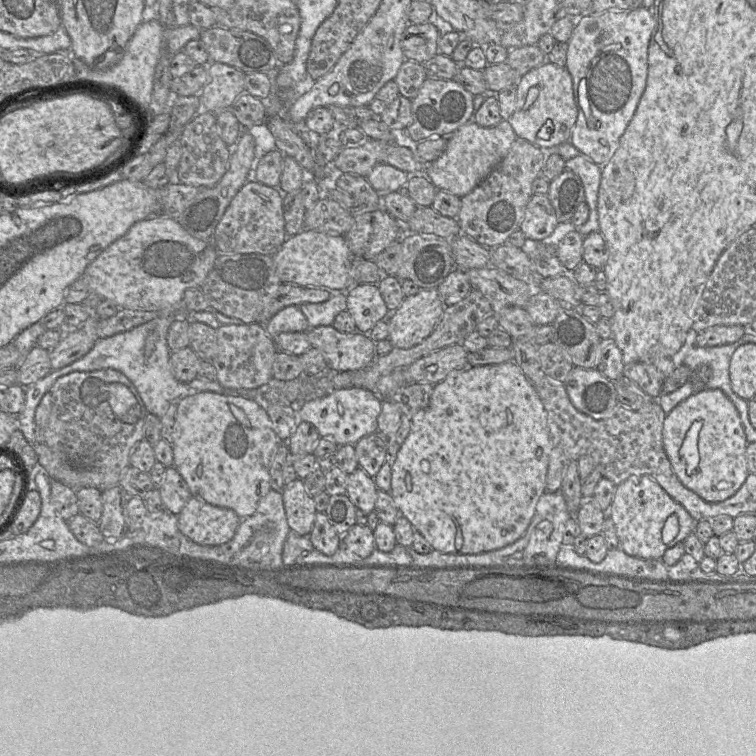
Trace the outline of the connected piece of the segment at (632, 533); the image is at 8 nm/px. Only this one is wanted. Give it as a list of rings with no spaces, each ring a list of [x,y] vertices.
[[[633,475],[617,485],[607,517],[615,525],[622,550],[641,559],[661,559],[666,550],[693,533],[698,522],[647,475]]]

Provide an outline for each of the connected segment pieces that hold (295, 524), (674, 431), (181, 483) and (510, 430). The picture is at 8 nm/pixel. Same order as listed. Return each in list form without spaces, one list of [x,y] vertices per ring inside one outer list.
[[[297,478],[281,490],[287,522],[291,531],[309,536],[316,517],[313,497],[307,492],[303,479]]]
[[[721,389],[697,391],[670,411],[662,430],[663,446],[681,483],[706,502],[722,502],[745,482],[748,445],[743,424],[730,398]]]
[[[175,467],[166,468],[161,483],[156,486],[166,510],[178,515],[192,497],[189,487]]]
[[[513,361],[499,364],[468,366],[449,374],[433,387],[428,405],[412,417],[410,433],[392,460],[390,493],[405,516],[435,550],[444,553],[477,554],[496,550],[517,541],[528,528],[540,497],[545,493],[546,475],[551,452],[547,413],[543,403],[520,367]]]

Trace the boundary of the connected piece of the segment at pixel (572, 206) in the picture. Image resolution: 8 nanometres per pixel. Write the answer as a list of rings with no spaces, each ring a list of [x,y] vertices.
[[[564,170],[551,180],[547,196],[558,224],[570,221],[577,207],[586,200],[584,185],[579,176],[571,170]]]

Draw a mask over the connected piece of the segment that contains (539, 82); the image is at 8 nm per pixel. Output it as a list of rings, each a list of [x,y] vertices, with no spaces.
[[[545,62],[520,77],[517,83],[516,109],[507,120],[518,138],[541,149],[551,149],[569,142],[577,117],[578,107],[570,72],[566,66]]]

